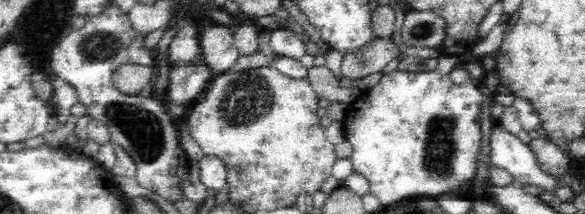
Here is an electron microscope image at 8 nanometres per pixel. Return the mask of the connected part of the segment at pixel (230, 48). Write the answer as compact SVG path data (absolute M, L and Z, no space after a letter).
M215 25L200 35L202 59L214 76L228 71L240 57L231 29Z

